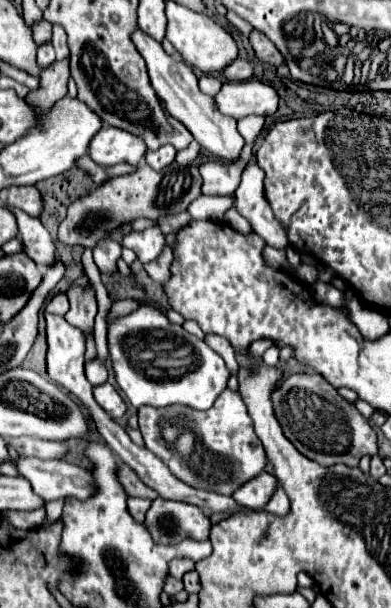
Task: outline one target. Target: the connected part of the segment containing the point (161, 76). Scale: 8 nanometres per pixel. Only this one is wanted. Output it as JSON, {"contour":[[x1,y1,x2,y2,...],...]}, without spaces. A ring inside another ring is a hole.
{"contour":[[139,27,131,33,131,41,135,43,137,51,141,53,141,57,147,63,147,73,149,73,149,81,155,89,155,93,159,95,159,99,163,101,165,109,177,119,181,121,189,133,193,135,193,139,207,149,211,155,219,157,219,159,227,159,227,161,237,161,239,153,243,149,243,137,239,135,237,127,235,127,235,119,225,117,223,113,217,113,217,105,213,105,213,97,203,95,197,87,197,77,193,73,193,69,189,65,185,65,183,61,175,61,171,55,167,55,161,47,161,43,157,43,153,37,149,37,147,33,143,33]]}

